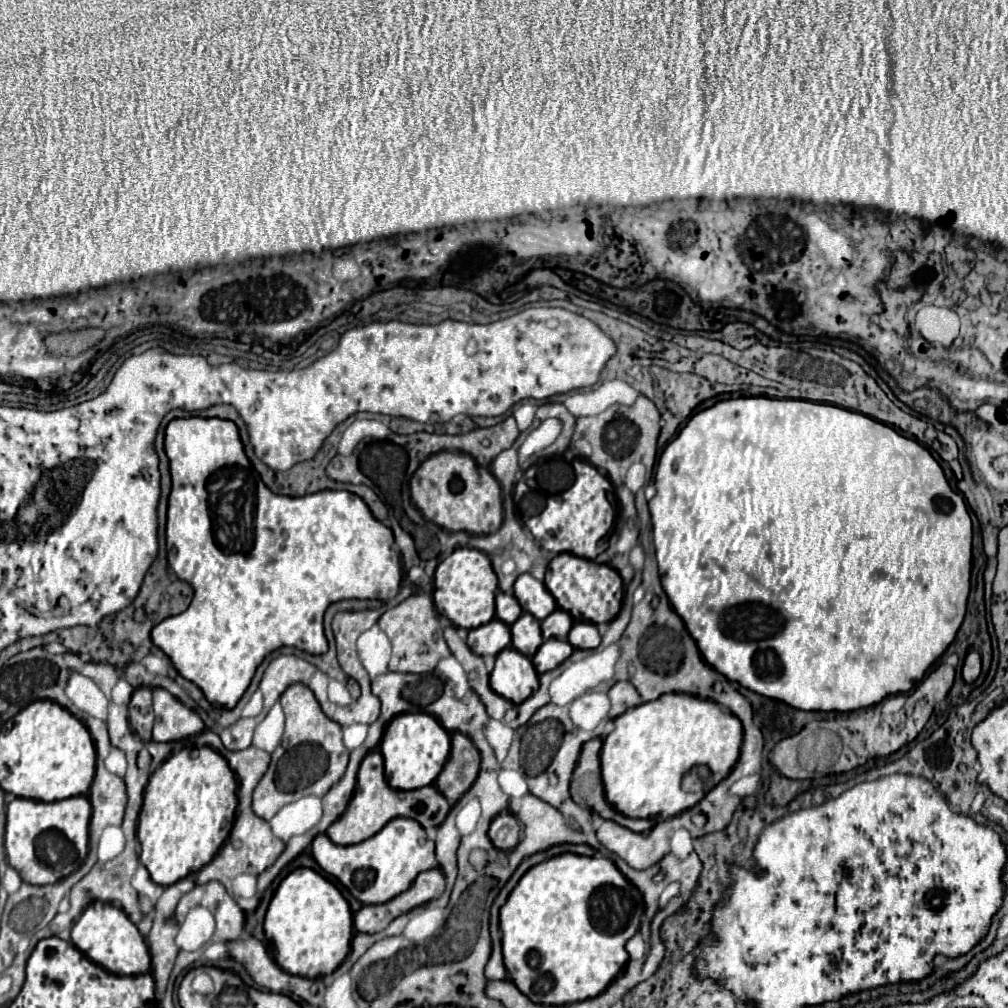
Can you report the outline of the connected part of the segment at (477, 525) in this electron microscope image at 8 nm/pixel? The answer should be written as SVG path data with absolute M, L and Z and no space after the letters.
M440 452L414 472L410 480L410 496L426 520L450 530L468 534L490 534L502 524L502 496L498 480L484 468L476 464L470 456Z

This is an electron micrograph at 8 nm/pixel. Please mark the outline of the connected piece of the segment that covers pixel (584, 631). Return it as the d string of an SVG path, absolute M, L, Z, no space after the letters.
M576 622L568 634L568 642L580 650L594 650L600 644L600 634L594 624Z

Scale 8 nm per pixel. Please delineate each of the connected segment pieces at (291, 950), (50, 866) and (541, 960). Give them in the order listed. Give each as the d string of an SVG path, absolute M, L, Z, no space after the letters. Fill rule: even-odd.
M298 868L288 874L270 900L264 934L276 964L294 976L318 978L332 974L350 950L352 914L340 890L310 868Z
M76 796L58 802L16 798L6 812L6 854L8 864L28 884L54 884L82 866L88 854L88 798Z
M560 854L556 858L550 858L546 862L540 862L536 866L532 866L522 878L520 882L516 884L516 888L510 892L506 904L500 908L500 930L502 930L502 952L504 952L504 966L508 970L508 976L512 978L512 982L518 986L518 990L522 994L526 994L532 1002L536 1004L572 1004L572 1002L580 1002L580 1000L586 1000L586 998L594 998L598 996L600 992L604 992L604 988L608 988L608 984L618 976L618 972L622 970L622 966L628 962L628 952L626 952L626 942L638 932L638 926L640 926L640 916L642 916L642 908L640 908L640 902L638 902L640 892L626 880L626 876L622 876L622 872L618 872L616 864L610 860L610 858L604 858L604 856L592 856L592 858L586 858L586 856L576 856L576 854ZM540 976L546 976L548 982L552 984L546 984L542 986L542 980Z

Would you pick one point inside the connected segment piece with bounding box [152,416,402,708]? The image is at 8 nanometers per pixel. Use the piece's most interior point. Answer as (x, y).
(264, 568)

